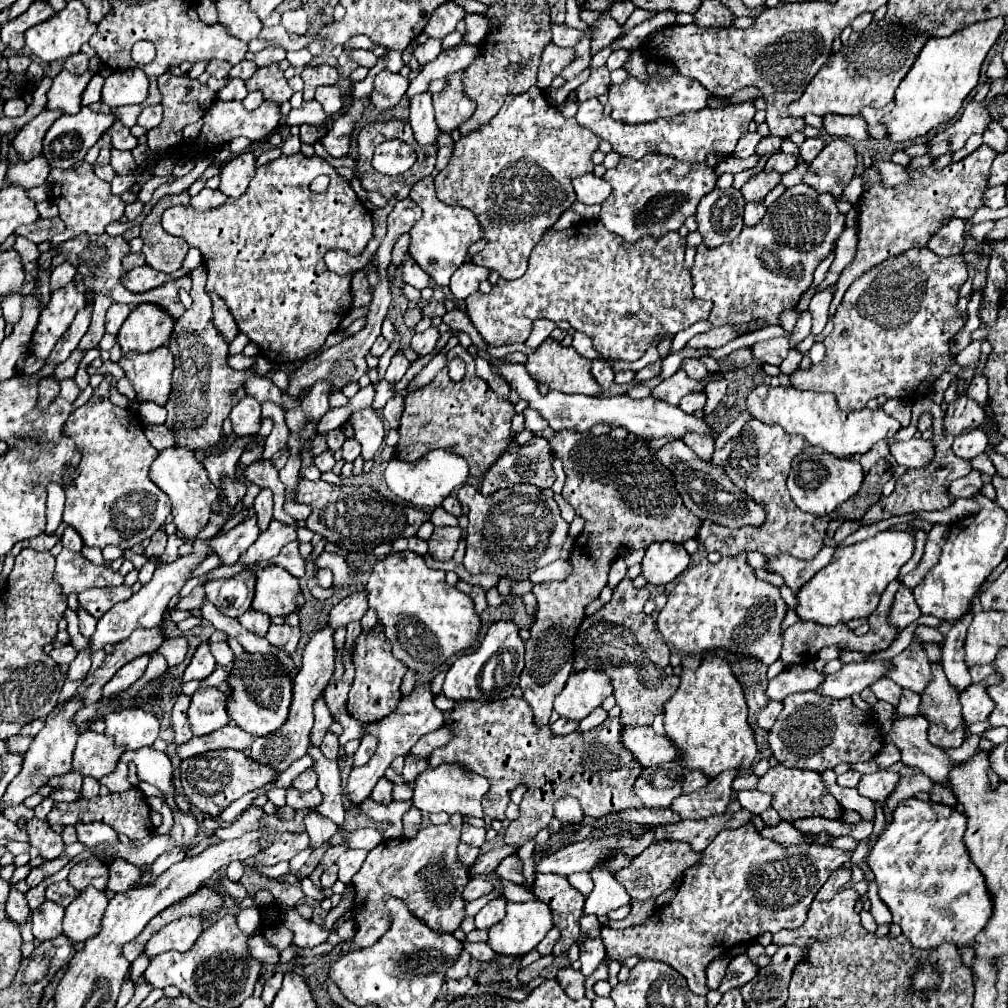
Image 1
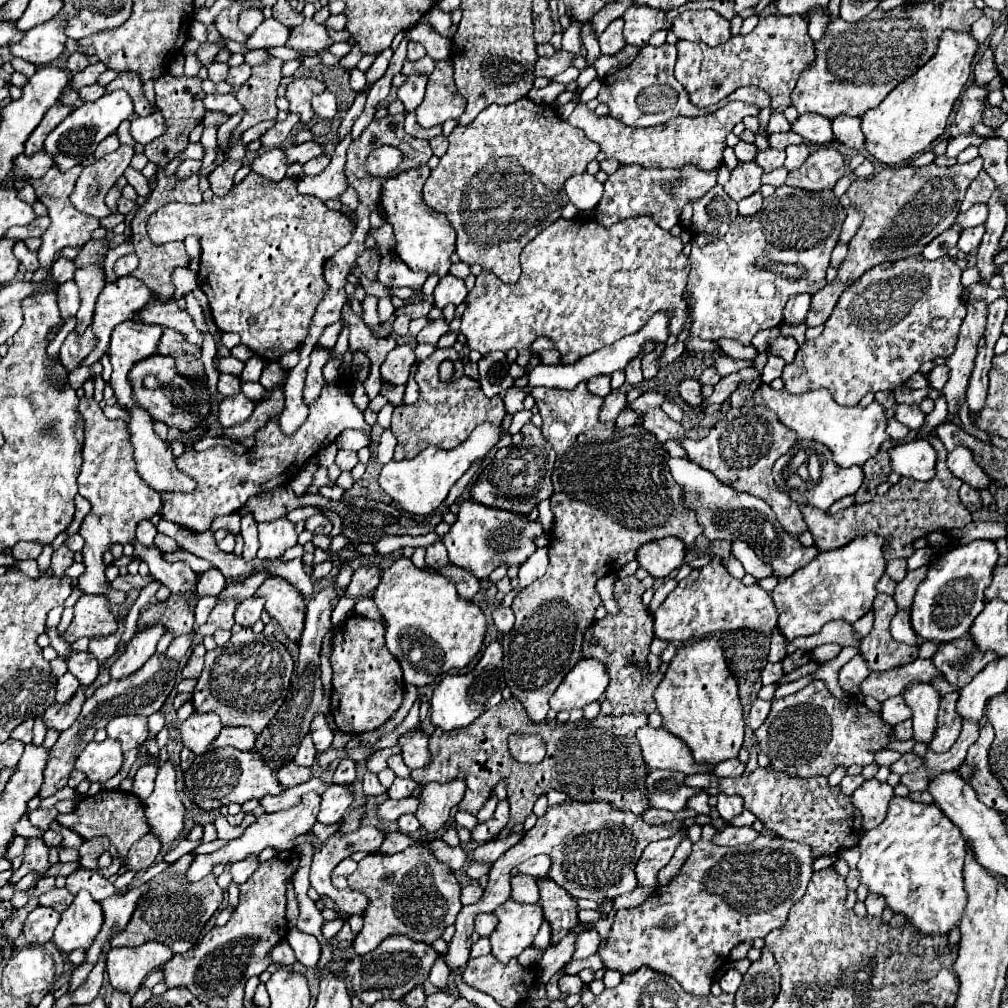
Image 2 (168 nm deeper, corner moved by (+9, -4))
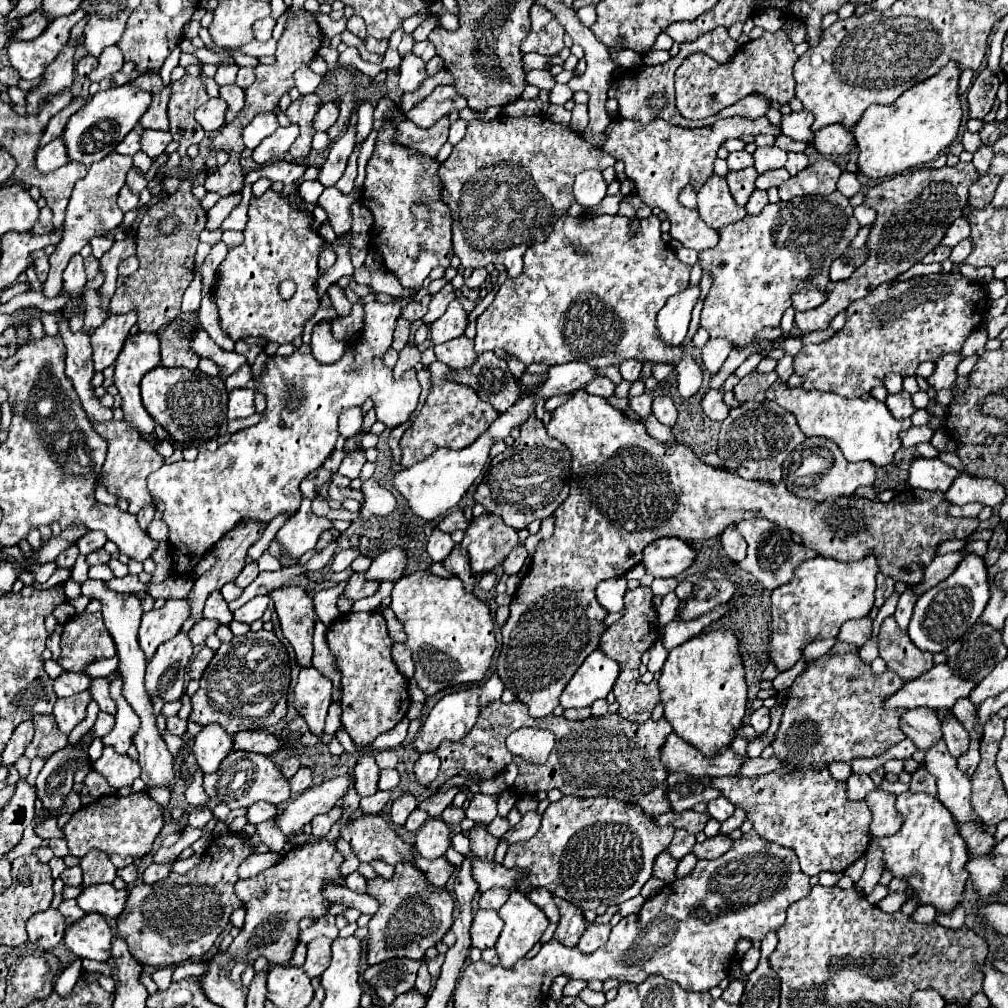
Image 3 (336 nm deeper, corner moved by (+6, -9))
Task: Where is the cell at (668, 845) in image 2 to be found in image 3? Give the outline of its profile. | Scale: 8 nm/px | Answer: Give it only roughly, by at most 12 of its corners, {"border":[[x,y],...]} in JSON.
{"border":[[677,829],[669,843],[671,857],[683,859],[695,845],[695,835]]}

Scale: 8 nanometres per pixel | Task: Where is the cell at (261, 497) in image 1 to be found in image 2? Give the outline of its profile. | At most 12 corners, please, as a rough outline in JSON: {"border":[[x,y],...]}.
{"border":[[242,516],[242,538],[246,562],[258,552],[258,524]]}

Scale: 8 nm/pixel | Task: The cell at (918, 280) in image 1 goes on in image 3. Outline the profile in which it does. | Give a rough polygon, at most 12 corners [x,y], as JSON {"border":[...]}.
{"border":[[887,281],[795,355],[801,389],[861,397],[963,347],[985,289]]}

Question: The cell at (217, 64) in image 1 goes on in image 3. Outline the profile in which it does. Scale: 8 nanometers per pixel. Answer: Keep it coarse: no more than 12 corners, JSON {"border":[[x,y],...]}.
{"border":[[219,65],[213,77],[219,85],[235,83],[237,65]]}

